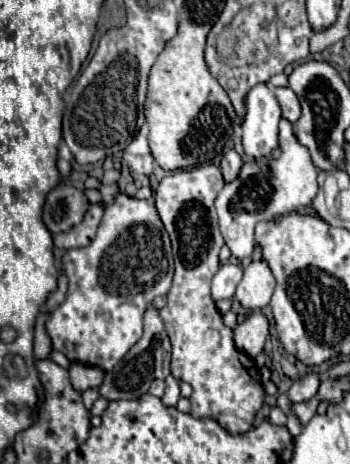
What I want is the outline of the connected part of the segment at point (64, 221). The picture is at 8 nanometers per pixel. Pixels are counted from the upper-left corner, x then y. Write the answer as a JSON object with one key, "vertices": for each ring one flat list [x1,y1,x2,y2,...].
{"vertices":[[57,186,45,202,43,222,51,234,59,234,79,224,89,210,89,202,81,190,73,186]]}

